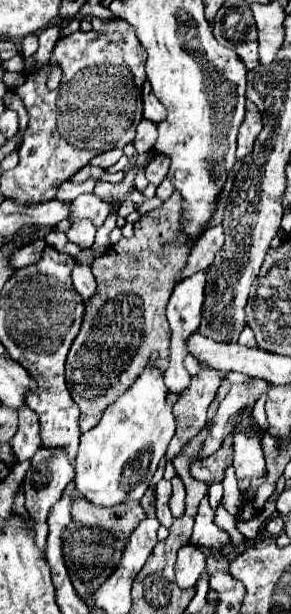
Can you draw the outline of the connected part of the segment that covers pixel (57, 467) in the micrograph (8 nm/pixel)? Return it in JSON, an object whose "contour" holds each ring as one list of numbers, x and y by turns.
{"contour":[[39,448,39,452,31,458,31,472,27,472,27,480,25,480,25,498,27,498,27,510,29,516,35,520,35,544,39,544,39,550,45,550,45,540,49,534,47,528,47,514,53,508,55,502,61,500,61,494,65,490,67,484,71,484,75,480,75,470,69,464,67,456,63,456,63,452,53,454,49,448]]}

